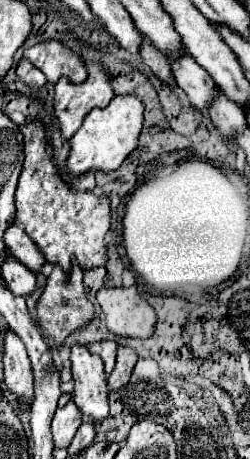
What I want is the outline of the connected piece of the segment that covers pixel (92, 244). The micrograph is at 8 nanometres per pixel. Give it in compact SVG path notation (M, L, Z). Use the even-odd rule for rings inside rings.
M26 121L20 125L24 135L26 161L20 173L16 189L16 221L24 225L24 231L40 247L48 263L58 263L64 271L70 269L72 257L78 259L80 267L90 269L106 265L106 243L104 235L110 229L110 199L102 193L74 191L58 175L56 163L46 153L46 133L42 121Z

